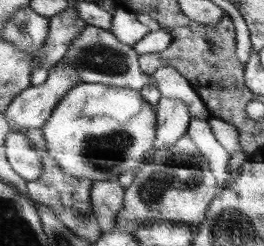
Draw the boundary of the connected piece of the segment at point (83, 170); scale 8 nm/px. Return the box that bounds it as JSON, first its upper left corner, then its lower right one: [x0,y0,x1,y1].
[42,83,157,181]

